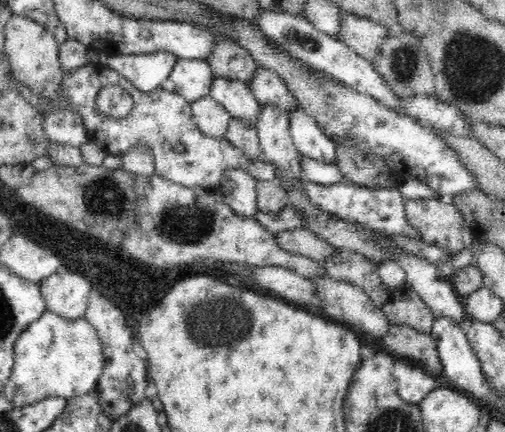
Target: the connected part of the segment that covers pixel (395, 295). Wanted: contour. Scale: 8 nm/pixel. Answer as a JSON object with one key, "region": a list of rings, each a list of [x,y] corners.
{"region":[[[407,284],[390,290],[389,298],[380,308],[391,325],[406,325],[426,334],[435,319],[434,313]]]}

